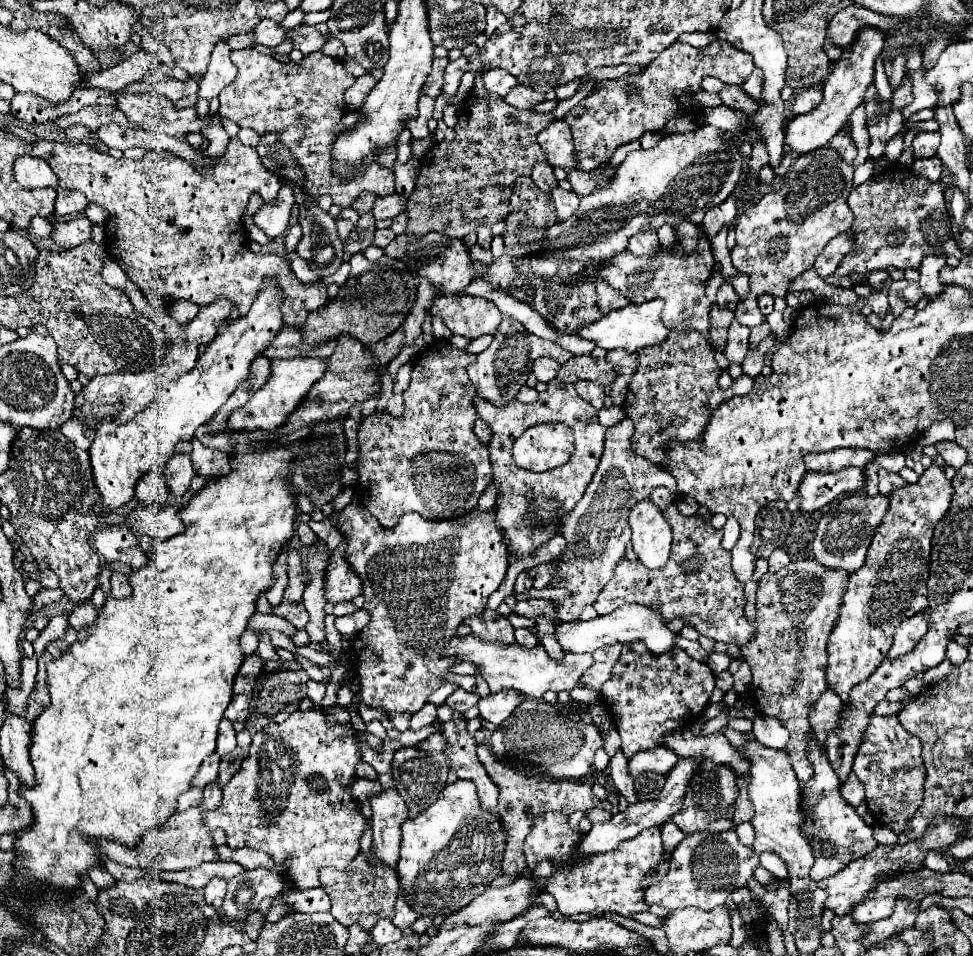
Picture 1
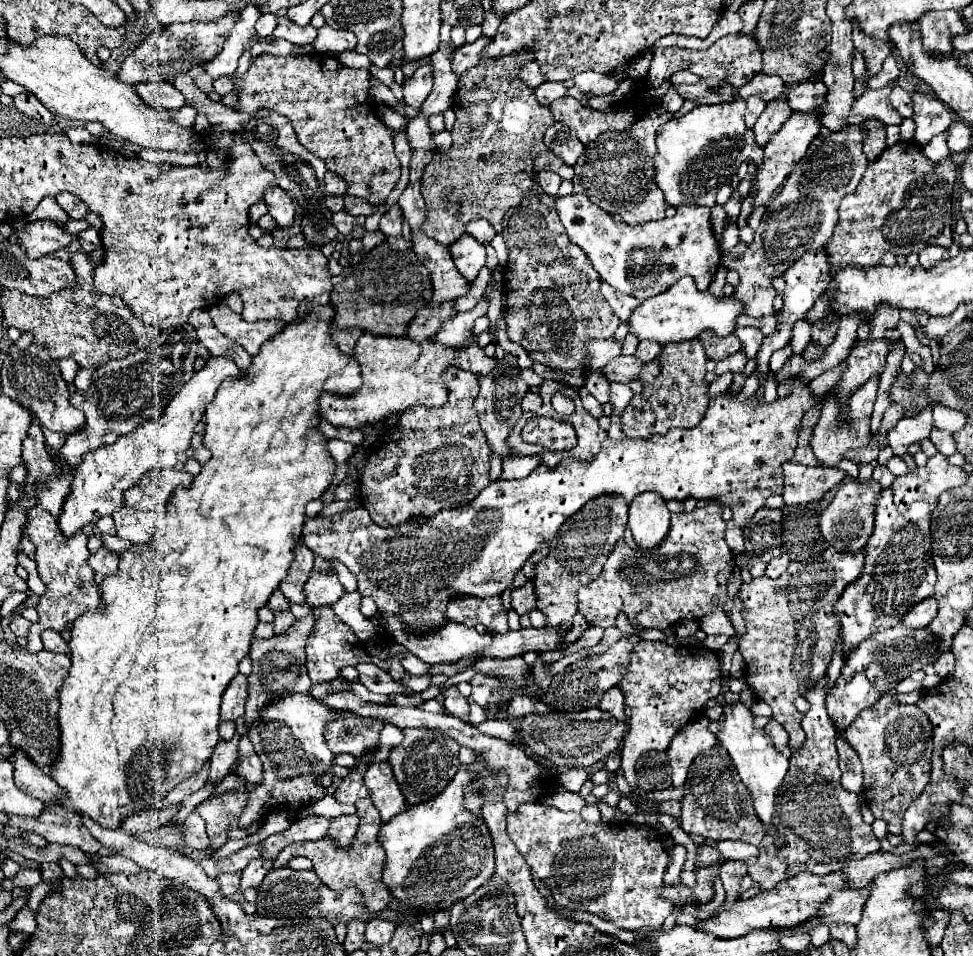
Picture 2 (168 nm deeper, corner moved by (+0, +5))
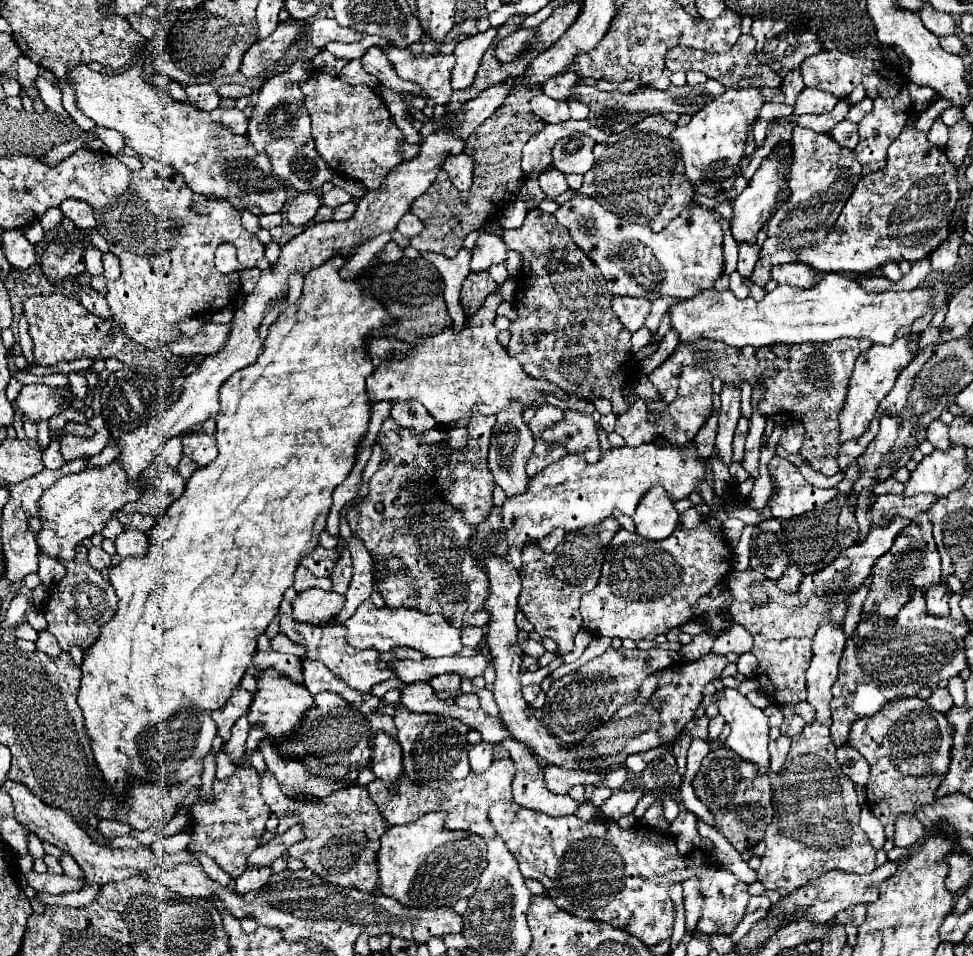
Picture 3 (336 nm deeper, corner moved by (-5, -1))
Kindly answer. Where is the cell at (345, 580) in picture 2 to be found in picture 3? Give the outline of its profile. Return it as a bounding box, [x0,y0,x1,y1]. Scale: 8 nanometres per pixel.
[343,599,463,657]

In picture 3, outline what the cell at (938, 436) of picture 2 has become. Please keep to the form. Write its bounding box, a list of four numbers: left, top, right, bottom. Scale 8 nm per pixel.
[927,419,951,451]

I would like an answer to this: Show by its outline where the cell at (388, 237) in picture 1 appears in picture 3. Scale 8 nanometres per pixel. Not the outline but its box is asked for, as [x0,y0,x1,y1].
[397,213,425,237]

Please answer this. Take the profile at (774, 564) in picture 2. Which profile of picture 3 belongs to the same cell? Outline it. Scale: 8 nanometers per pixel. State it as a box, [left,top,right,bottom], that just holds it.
[777,565,803,593]

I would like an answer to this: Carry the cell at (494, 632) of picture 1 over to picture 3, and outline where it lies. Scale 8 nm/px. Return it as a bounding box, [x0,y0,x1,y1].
[347,417,489,629]

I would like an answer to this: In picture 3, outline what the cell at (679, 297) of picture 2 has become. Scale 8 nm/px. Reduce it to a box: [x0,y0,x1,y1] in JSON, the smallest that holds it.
[669,273,947,347]

